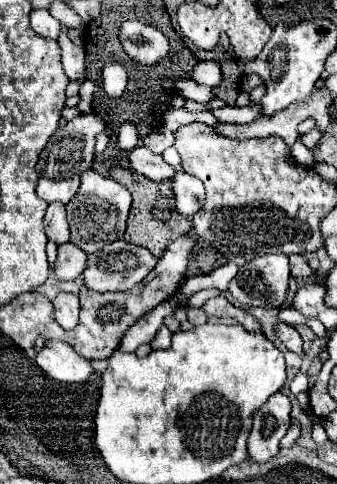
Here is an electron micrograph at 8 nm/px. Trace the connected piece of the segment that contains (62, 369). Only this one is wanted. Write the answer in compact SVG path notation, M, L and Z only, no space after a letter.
M45 341L43 349L35 355L35 363L51 379L61 383L83 383L93 373L91 363L61 341Z

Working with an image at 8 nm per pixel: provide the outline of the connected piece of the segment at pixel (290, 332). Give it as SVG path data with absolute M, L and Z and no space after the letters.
M279 323L275 331L277 331L277 337L281 339L281 345L283 345L285 349L289 349L289 351L293 351L293 353L301 353L301 351L303 351L303 341L301 341L297 329L293 329L293 327L287 325L287 323Z

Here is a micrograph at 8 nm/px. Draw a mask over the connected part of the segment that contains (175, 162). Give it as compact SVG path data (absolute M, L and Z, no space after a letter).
M174 146L167 148L162 154L164 160L175 168L178 173L184 173L179 153Z

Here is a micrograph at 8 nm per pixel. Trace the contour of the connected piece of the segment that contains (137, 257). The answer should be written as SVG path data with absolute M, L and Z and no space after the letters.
M119 239L115 243L105 245L105 249L101 249L101 253L89 255L89 265L83 273L83 281L93 291L129 291L137 283L141 283L153 271L153 267L157 263L159 263L159 259L153 257L147 247Z

